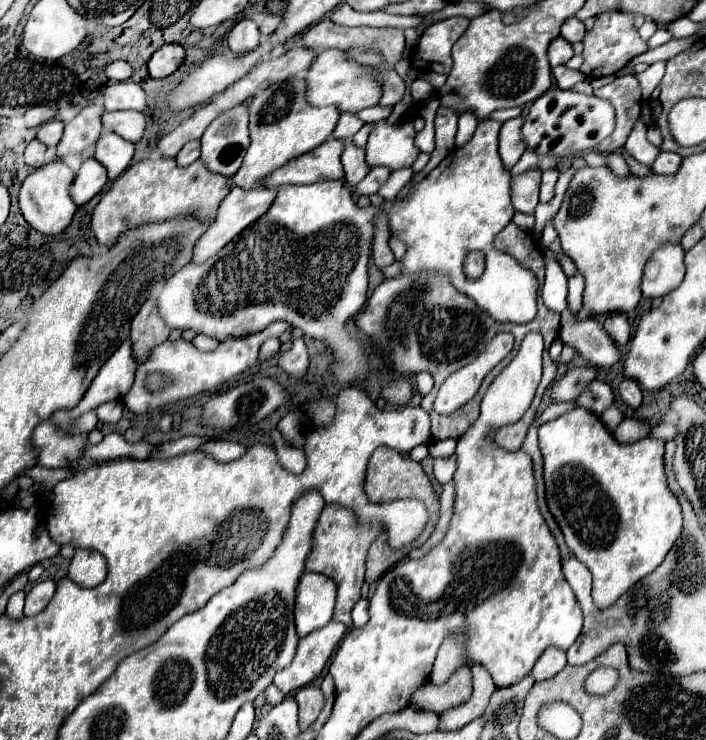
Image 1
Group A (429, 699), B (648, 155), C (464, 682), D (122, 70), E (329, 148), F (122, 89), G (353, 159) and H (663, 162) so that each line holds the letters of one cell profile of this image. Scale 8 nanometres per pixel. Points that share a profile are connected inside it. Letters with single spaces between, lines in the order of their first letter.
A C
B
D
E
F
G
H

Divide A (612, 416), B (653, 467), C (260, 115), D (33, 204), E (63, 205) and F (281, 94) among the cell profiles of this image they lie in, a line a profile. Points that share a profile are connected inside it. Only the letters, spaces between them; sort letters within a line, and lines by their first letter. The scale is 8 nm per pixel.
A
B
C F
D E

